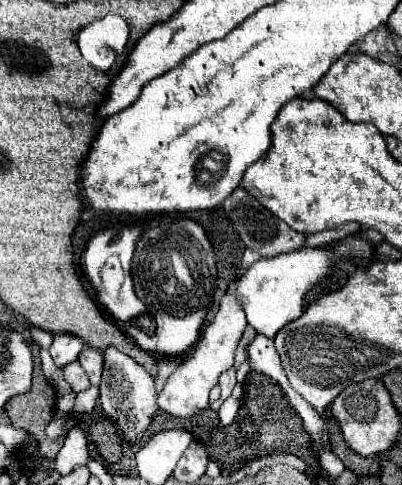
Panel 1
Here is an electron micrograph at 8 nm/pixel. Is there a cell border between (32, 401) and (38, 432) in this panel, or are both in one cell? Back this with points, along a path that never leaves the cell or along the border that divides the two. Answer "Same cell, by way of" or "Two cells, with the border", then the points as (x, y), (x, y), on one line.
Same cell, by way of (36, 417)

